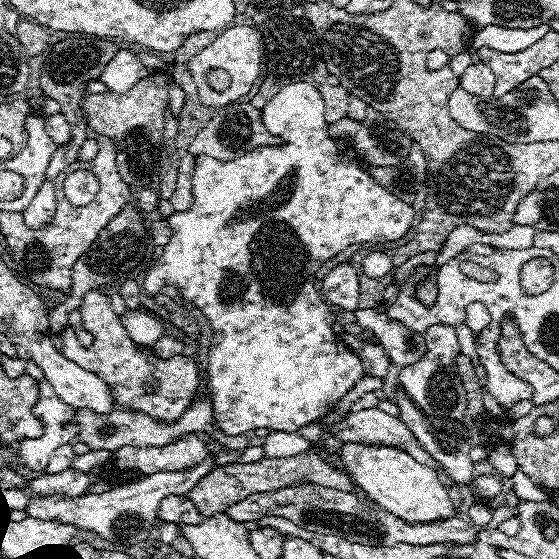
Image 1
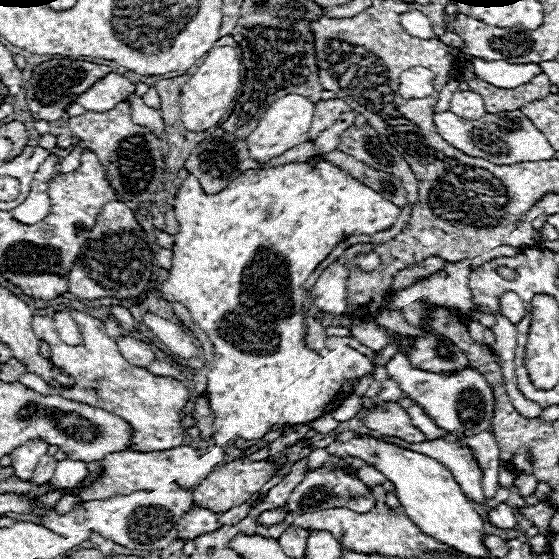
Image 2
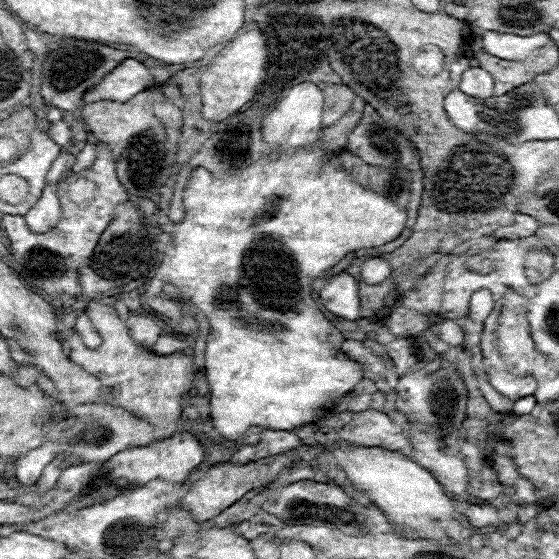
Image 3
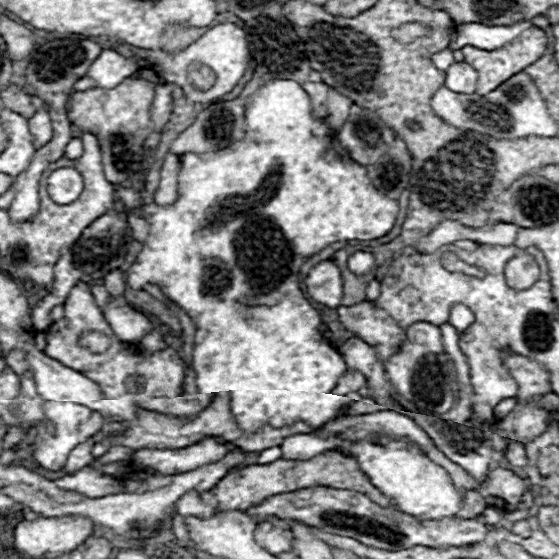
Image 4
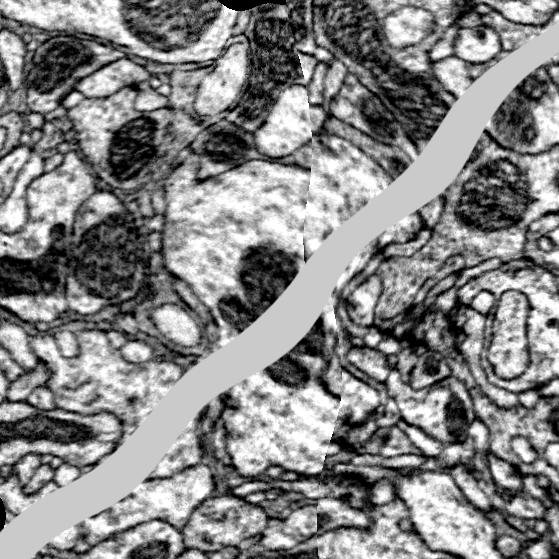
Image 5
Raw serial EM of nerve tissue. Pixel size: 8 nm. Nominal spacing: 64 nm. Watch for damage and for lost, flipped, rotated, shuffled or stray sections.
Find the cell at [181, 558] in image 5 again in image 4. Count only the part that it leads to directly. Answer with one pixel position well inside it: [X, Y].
[192, 504]

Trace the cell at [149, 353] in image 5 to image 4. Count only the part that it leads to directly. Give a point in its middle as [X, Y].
[130, 325]

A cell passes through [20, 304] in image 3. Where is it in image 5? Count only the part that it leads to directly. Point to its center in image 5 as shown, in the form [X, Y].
[15, 339]

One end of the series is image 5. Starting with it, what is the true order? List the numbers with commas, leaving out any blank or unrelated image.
5, 2, 3, 1, 4

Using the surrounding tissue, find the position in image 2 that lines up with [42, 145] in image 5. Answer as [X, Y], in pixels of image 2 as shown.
[54, 150]

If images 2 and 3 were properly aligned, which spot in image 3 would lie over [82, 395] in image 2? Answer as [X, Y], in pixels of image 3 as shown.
[95, 396]

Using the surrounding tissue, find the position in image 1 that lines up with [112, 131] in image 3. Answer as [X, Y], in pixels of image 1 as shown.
[110, 123]

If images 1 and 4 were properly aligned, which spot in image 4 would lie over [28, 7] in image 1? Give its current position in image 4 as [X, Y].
[12, 5]

